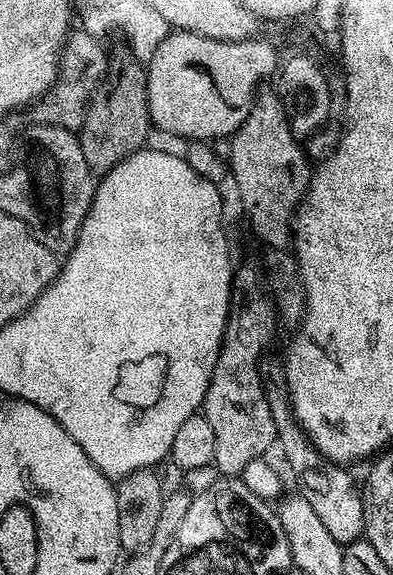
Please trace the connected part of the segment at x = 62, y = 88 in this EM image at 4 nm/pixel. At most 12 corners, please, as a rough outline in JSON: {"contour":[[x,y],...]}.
{"contour":[[69,35],[32,124],[79,130],[109,71],[97,37]]}

